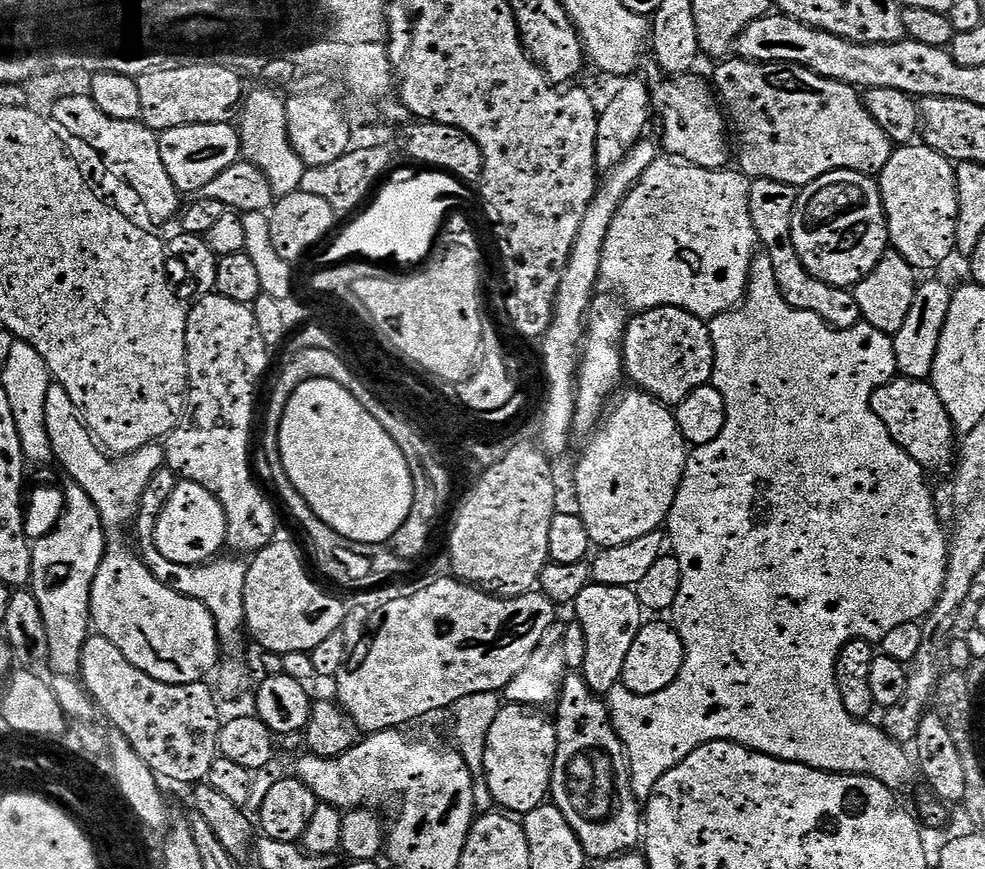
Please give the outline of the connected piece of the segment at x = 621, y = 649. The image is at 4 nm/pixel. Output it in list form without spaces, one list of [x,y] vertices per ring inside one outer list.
[[[590,582],[588,586],[582,590],[582,593],[576,599],[574,605],[575,621],[582,626],[583,634],[586,635],[586,660],[580,669],[587,685],[590,686],[593,693],[599,696],[607,696],[621,683],[621,674],[626,657],[630,654],[630,649],[634,644],[643,628],[646,614],[638,602],[635,589],[620,586],[602,586],[595,582]]]

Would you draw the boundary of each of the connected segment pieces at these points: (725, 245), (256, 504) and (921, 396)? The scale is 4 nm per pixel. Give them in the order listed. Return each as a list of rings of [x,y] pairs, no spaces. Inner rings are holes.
[[[664,154],[630,190],[618,214],[614,214],[614,222],[610,222],[602,250],[603,275],[617,288],[615,291],[629,309],[636,308],[632,310],[641,313],[651,308],[681,308],[695,316],[711,318],[744,303],[752,261],[758,255],[758,241],[750,218],[749,177],[730,171],[700,169]],[[696,247],[708,252],[708,260],[700,257]]]
[[[204,294],[199,299],[200,301],[196,305],[191,305],[188,308],[188,325],[186,326],[186,354],[188,355],[186,419],[177,424],[176,429],[169,432],[163,441],[164,459],[166,461],[167,471],[177,472],[177,477],[180,480],[198,482],[198,486],[206,486],[206,490],[210,490],[210,494],[214,494],[214,498],[218,498],[218,502],[222,502],[222,510],[226,514],[226,522],[228,523],[227,547],[229,549],[233,548],[236,552],[255,554],[260,549],[265,548],[267,544],[272,543],[278,536],[278,532],[276,532],[276,512],[272,509],[271,502],[264,497],[263,490],[256,485],[256,480],[252,477],[252,464],[248,461],[248,447],[252,444],[252,415],[256,412],[256,387],[259,386],[260,379],[263,378],[264,371],[268,368],[270,349],[266,346],[266,342],[262,342],[262,333],[258,330],[258,322],[254,318],[249,305],[243,304],[242,302],[230,302],[230,298],[222,298],[215,294]]]
[[[897,378],[883,384],[874,390],[872,409],[878,418],[882,418],[882,426],[890,430],[890,438],[894,438],[894,442],[898,442],[898,446],[926,470],[944,468],[951,462],[952,455],[957,455],[958,433],[946,406],[942,406],[942,398],[938,398],[928,380]]]

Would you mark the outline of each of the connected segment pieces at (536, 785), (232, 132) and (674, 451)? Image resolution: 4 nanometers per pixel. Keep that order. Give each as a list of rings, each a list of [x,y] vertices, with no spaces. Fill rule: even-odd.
[[[505,703],[501,707],[498,718],[494,718],[494,723],[490,726],[490,730],[486,734],[486,750],[484,751],[484,775],[482,777],[483,783],[488,785],[488,795],[493,801],[496,800],[501,804],[499,806],[505,813],[508,814],[523,814],[534,810],[539,804],[545,803],[549,799],[550,789],[552,787],[552,767],[554,766],[554,758],[556,757],[556,726],[551,719],[548,720],[543,716],[545,714],[539,707],[532,707],[530,705],[516,705]]]
[[[231,123],[191,124],[159,133],[162,166],[181,193],[199,193],[208,182],[214,181],[231,164],[242,156],[239,131]]]
[[[631,391],[624,397],[621,395],[611,405],[610,411],[589,439],[593,440],[589,442],[588,449],[581,454],[580,461],[576,464],[575,507],[582,522],[586,522],[586,530],[590,530],[593,545],[600,548],[613,548],[634,542],[657,531],[667,521],[678,494],[678,486],[684,477],[690,451],[682,430],[678,430],[675,411],[645,392]]]

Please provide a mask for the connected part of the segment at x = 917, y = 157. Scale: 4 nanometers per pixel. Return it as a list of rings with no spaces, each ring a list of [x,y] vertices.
[[[913,142],[897,147],[890,162],[878,173],[880,197],[884,199],[884,213],[888,219],[888,239],[891,247],[906,258],[917,270],[936,268],[956,246],[956,223],[958,222],[958,190],[956,169],[953,161],[938,154],[923,142]]]

